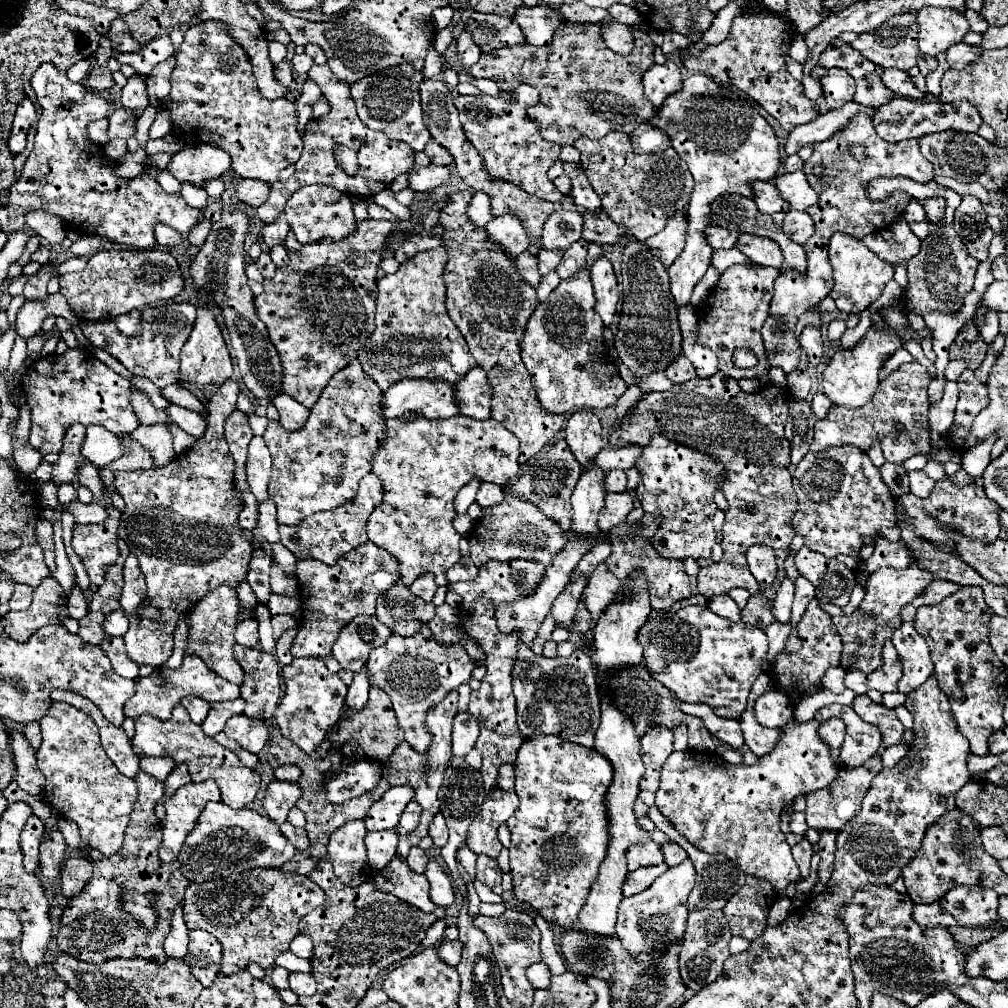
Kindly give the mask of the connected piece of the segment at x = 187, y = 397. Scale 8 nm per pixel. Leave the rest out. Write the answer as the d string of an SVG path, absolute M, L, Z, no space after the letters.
M167 386L163 388L163 396L167 396L167 400L173 400L173 404L177 406L183 406L187 410L193 410L197 414L201 414L203 418L207 418L207 414L203 412L205 410L205 404L199 402L191 392L187 392L183 386Z

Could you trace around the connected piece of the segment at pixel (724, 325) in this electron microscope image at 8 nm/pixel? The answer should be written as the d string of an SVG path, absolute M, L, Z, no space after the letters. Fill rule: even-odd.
M733 265L721 275L721 280L715 284L715 288L709 292L709 296L703 300L703 304L697 310L699 342L705 344L707 348L713 348L713 352L719 356L719 370L735 380L757 378L761 384L767 384L765 374L769 370L769 360L767 360L767 352L761 340L761 326L769 316L773 282L777 276L779 276L779 270L775 268L761 266L748 268L743 265ZM741 346L755 352L759 360L755 368L751 370L735 368L733 352Z

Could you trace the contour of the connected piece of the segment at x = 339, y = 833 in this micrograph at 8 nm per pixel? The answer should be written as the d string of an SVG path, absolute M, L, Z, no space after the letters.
M363 820L347 822L330 836L327 846L335 875L351 888L363 884L371 874L364 843L365 832Z

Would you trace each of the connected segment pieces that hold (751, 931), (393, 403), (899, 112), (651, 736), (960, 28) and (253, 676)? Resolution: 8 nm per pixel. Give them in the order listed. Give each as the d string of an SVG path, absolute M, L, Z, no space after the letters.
M749 878L749 882L735 896L731 896L731 900L727 902L727 906L723 908L723 914L725 914L725 918L729 922L729 928L731 928L733 934L743 936L747 940L757 940L763 934L765 920L767 920L767 912L769 912L769 896L767 894L777 896L773 892L773 886L767 880L765 880L765 886L763 886L761 880Z
M401 380L381 396L381 416L409 420L409 414L423 418L449 418L459 414L451 384L431 380Z
M897 96L891 102L879 106L879 110L873 116L873 126L885 142L923 138L927 134L945 132L945 130L977 132L981 124L983 124L983 120L981 120L977 108L973 104L967 104L967 100L945 104L945 102L917 102L917 100L907 100L907 98Z
M653 726L641 736L641 762L645 764L645 774L639 780L641 790L657 792L659 772L671 752L673 752L673 732L671 730Z
M921 8L917 12L919 48L923 54L939 54L957 44L967 32L969 22L963 14L949 8Z
M233 646L233 656L243 668L244 681L240 696L247 702L245 714L249 718L269 720L279 706L279 662L273 654L257 648Z

